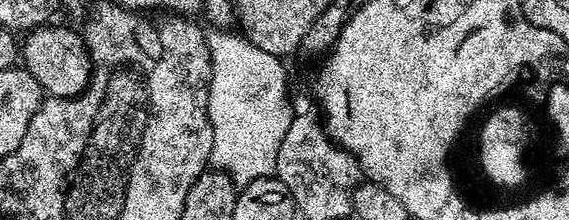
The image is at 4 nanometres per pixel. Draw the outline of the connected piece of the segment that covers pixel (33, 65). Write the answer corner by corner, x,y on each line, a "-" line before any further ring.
53,23
41,24
29,30
20,41
21,64
40,83
43,94
51,97
75,97
86,90
90,81
90,53
86,50
86,39
81,32
65,29

